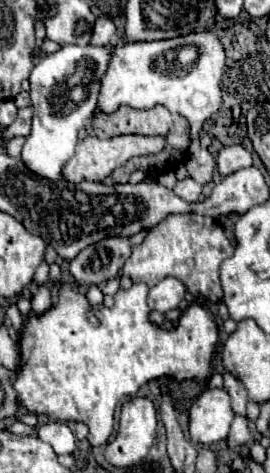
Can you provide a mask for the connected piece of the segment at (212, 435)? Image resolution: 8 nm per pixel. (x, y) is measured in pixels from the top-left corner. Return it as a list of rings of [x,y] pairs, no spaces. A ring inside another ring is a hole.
[[[225,388],[205,390],[189,410],[189,432],[199,444],[225,440],[235,412],[231,408],[229,392]]]

